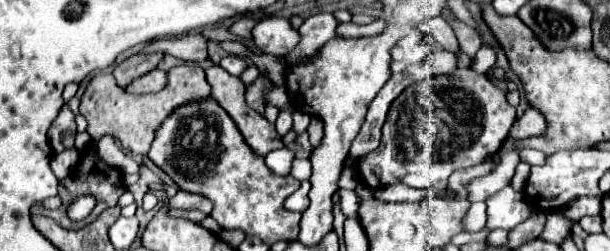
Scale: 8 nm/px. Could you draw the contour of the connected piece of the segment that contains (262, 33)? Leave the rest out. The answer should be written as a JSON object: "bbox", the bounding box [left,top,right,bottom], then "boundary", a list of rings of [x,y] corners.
{"bbox":[252,17,300,57],"boundary":[[[264,17],[252,29],[252,37],[262,53],[270,53],[276,57],[286,57],[300,41],[298,31],[292,29],[290,21],[284,17]]]}

